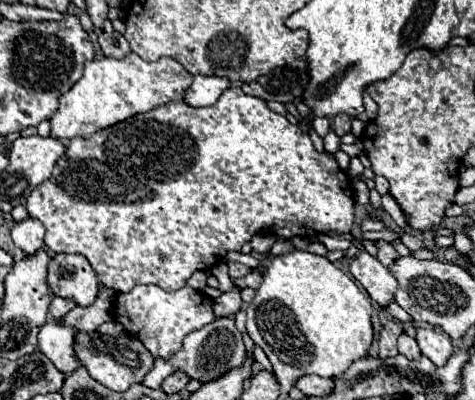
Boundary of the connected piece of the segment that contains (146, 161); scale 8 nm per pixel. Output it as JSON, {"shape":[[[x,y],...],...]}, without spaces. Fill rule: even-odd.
{"shape":[[[227,88],[221,98],[207,108],[189,108],[185,102],[177,100],[159,108],[153,108],[145,114],[131,116],[111,128],[97,132],[91,138],[71,138],[65,154],[55,164],[53,176],[39,184],[27,198],[25,204],[31,218],[37,218],[45,226],[45,248],[51,254],[81,254],[89,260],[93,270],[99,276],[99,282],[115,292],[131,292],[137,284],[157,284],[167,292],[175,292],[187,284],[193,272],[197,270],[211,270],[211,266],[225,260],[227,252],[239,252],[245,242],[249,242],[255,234],[265,232],[273,236],[281,236],[285,240],[293,236],[315,238],[319,234],[337,232],[349,234],[355,218],[355,198],[353,186],[347,174],[337,166],[331,154],[319,154],[309,138],[309,134],[301,132],[299,126],[291,124],[285,116],[269,110],[267,102],[255,96],[247,96],[241,88]]]}

